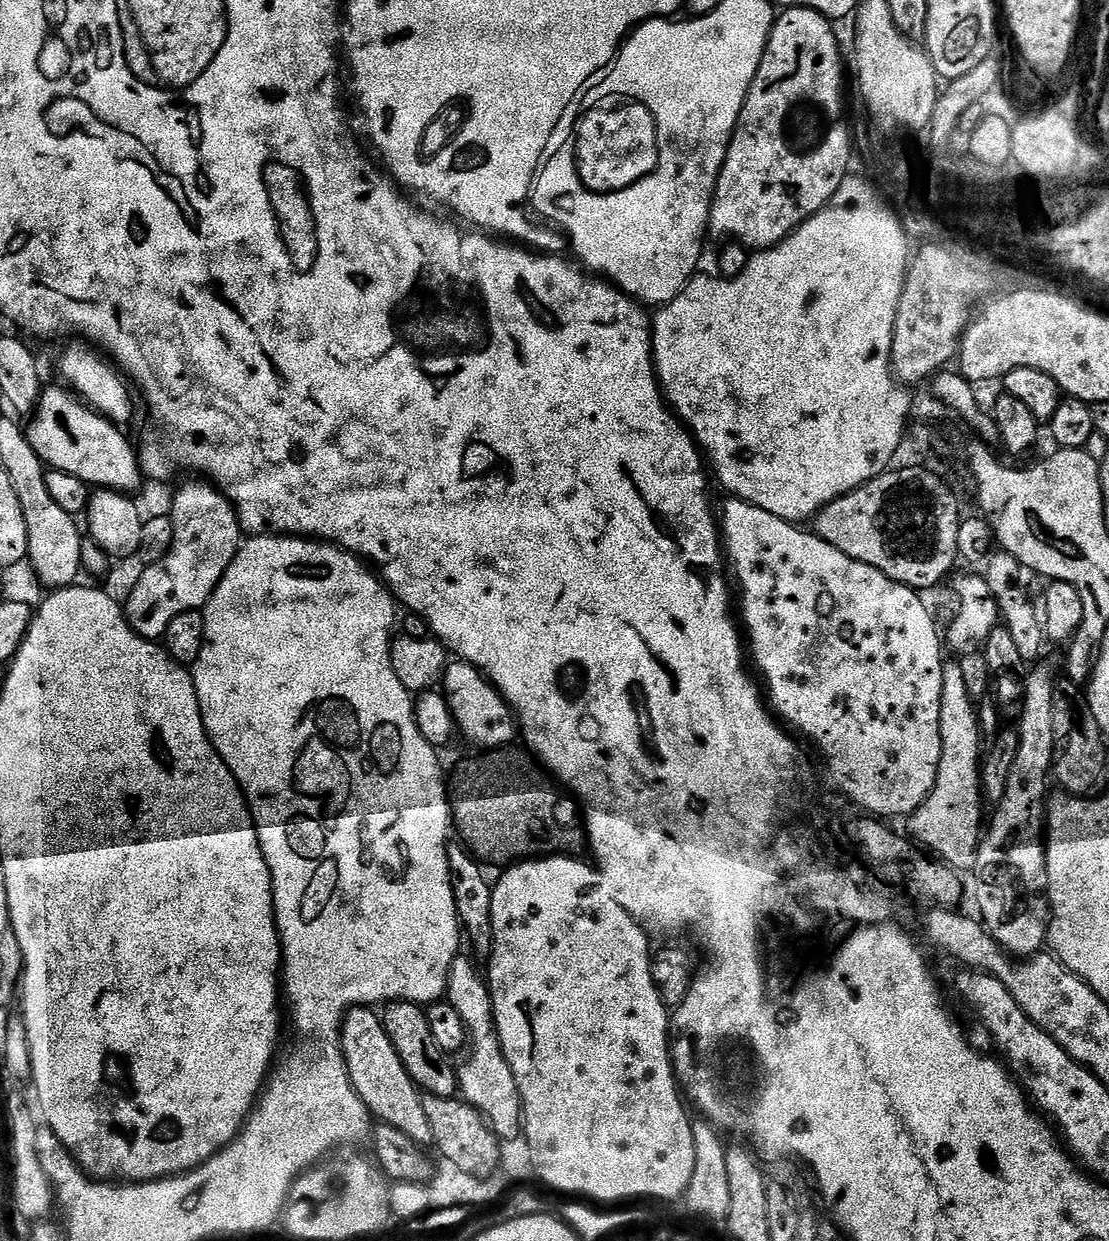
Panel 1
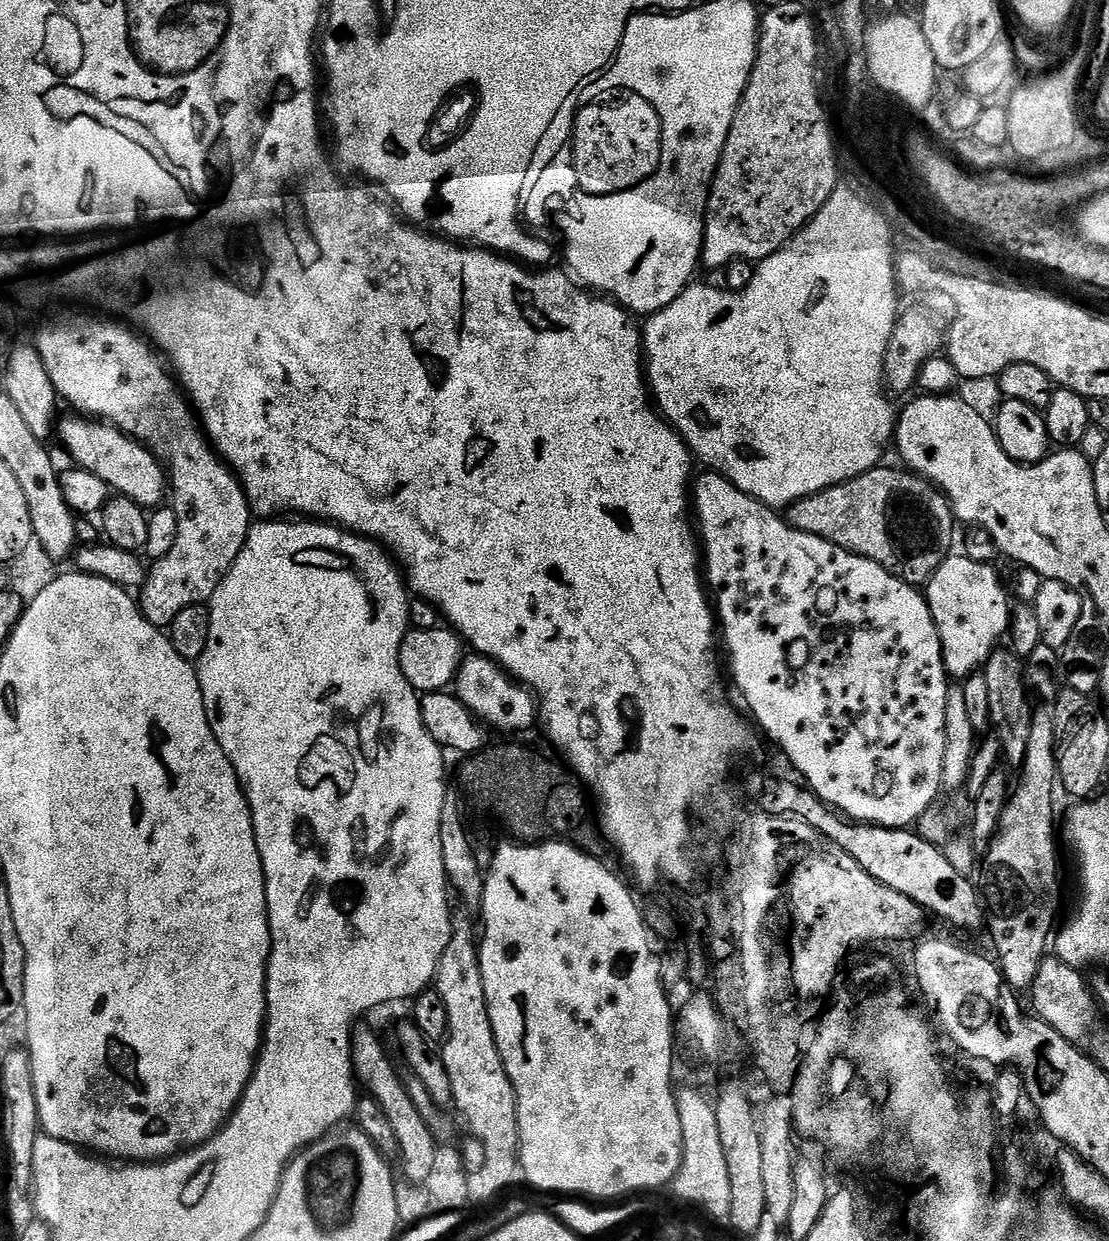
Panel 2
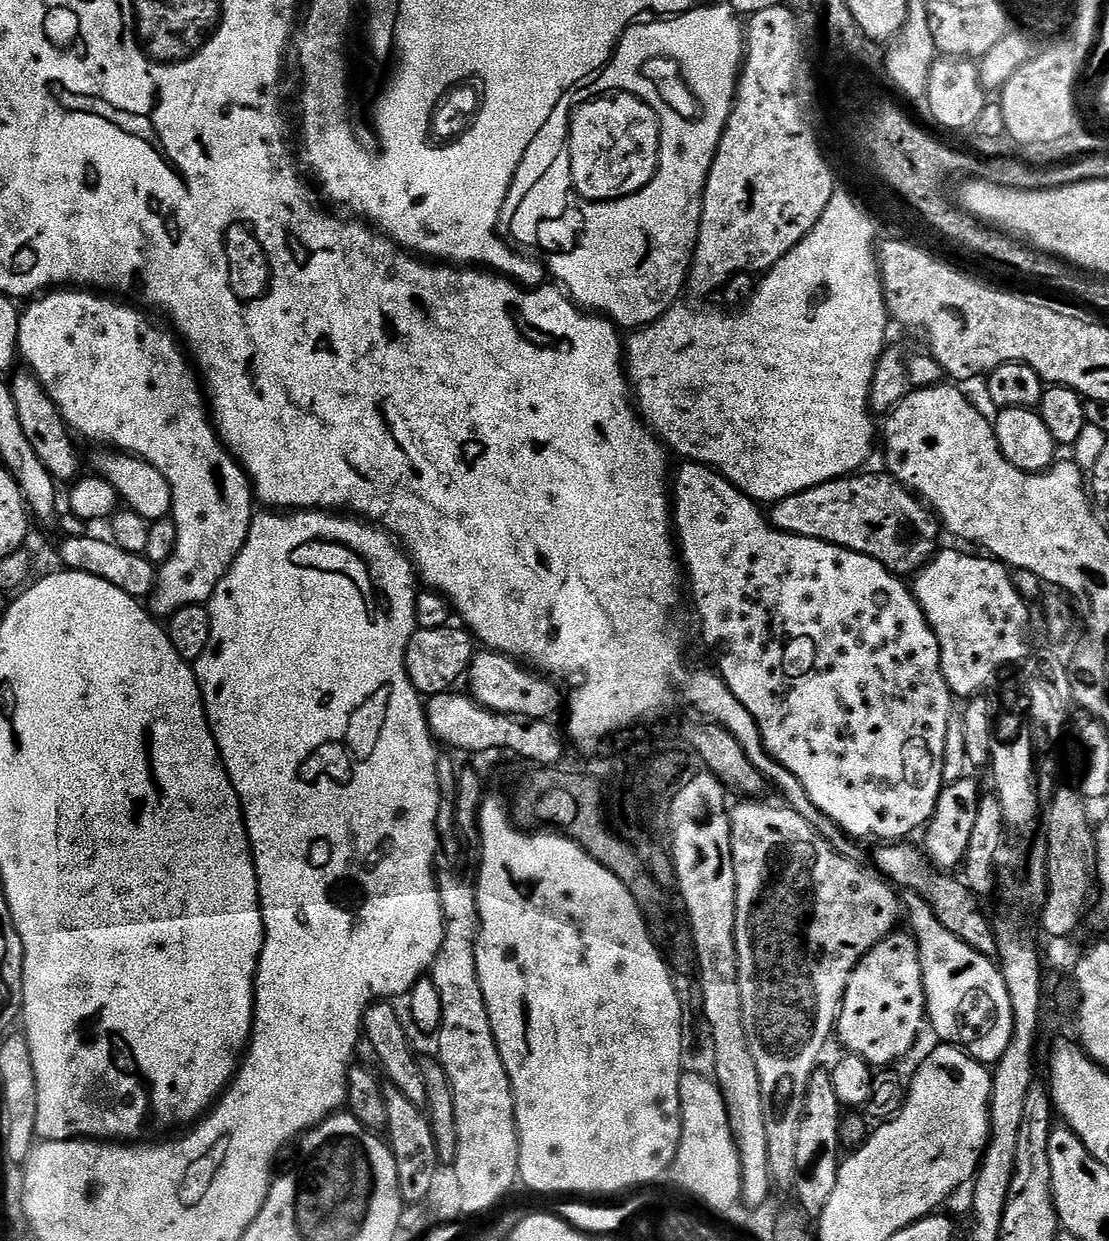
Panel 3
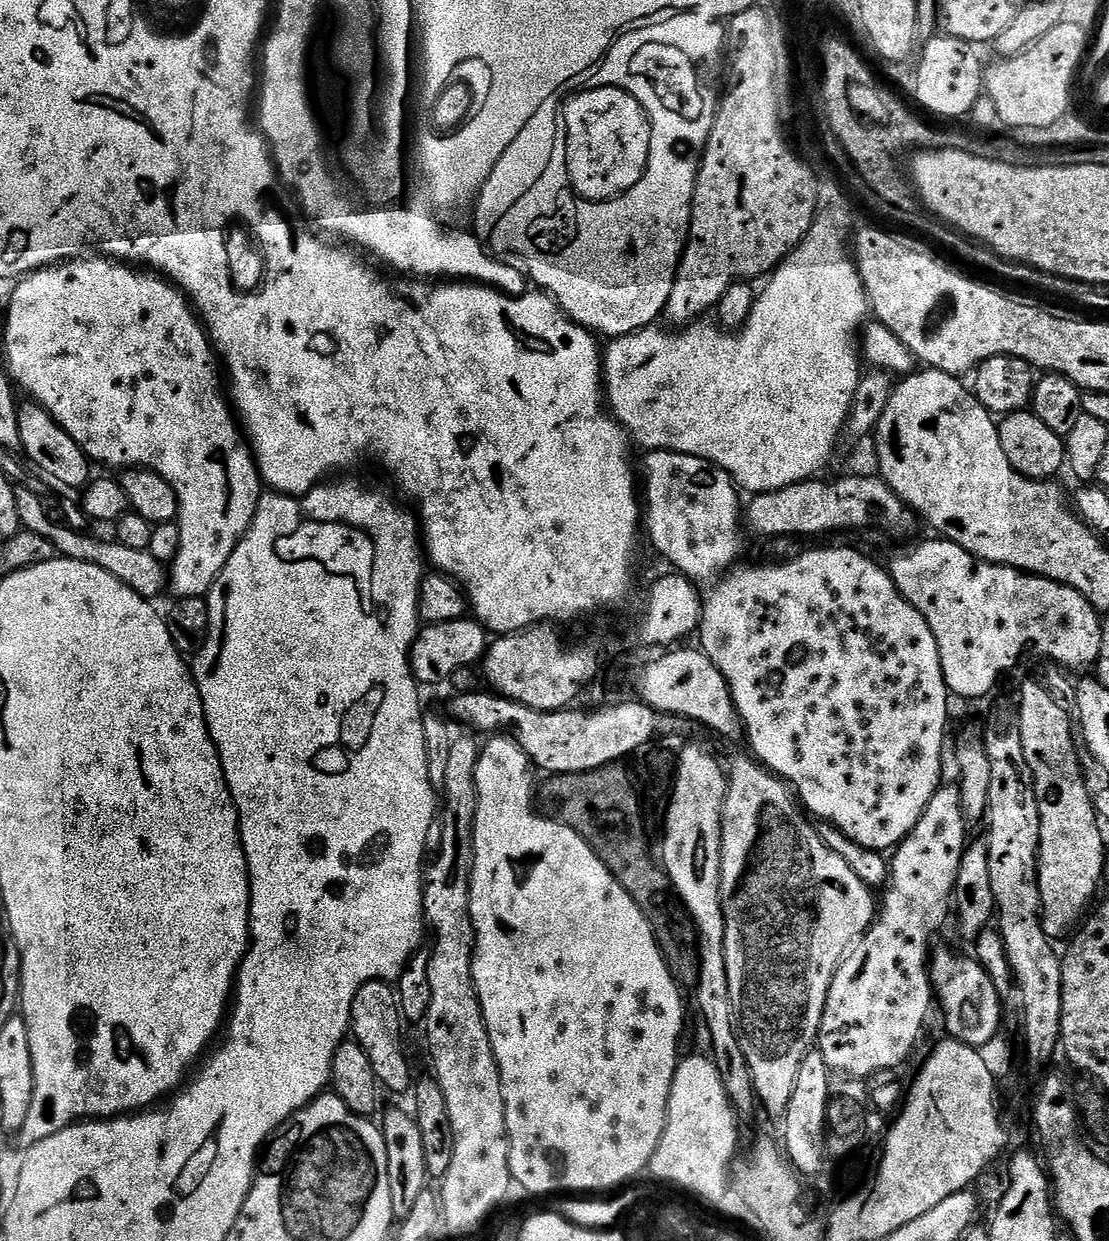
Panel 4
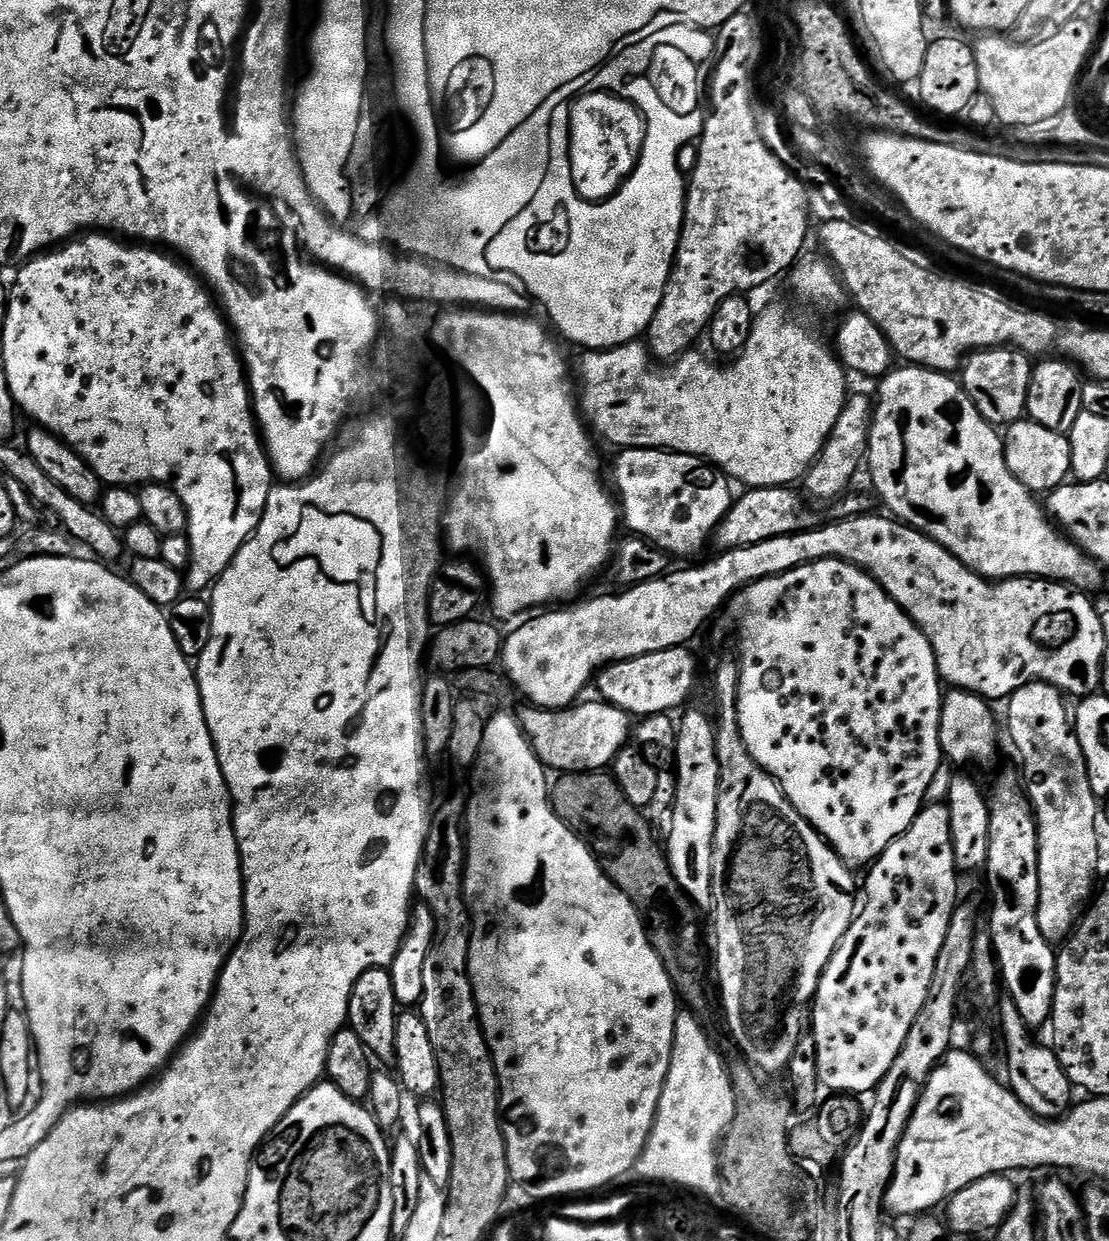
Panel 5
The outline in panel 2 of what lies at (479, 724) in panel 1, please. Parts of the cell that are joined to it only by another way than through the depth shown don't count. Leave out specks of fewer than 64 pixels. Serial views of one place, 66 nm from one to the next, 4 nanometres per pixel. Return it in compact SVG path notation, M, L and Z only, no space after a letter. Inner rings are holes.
M468 654L460 661L455 674L454 694L481 724L500 732L520 732L537 723L538 700L529 689L513 680L489 656Z

